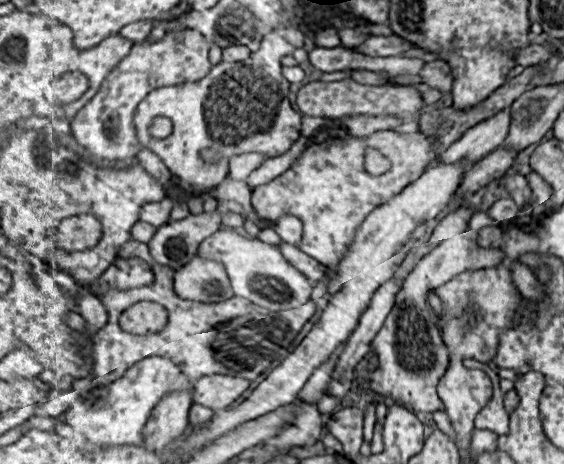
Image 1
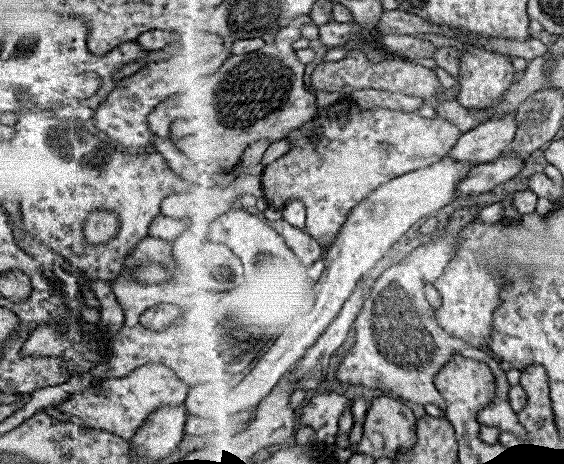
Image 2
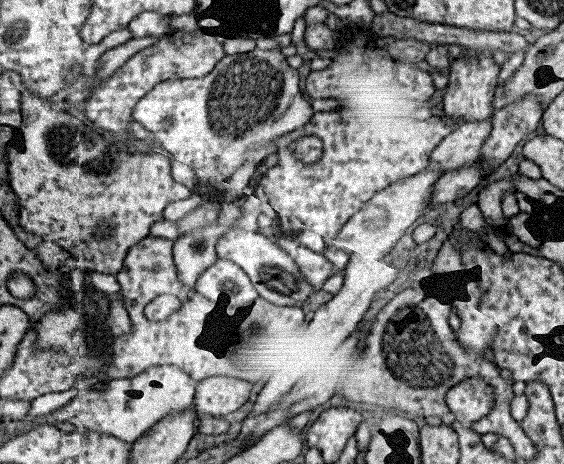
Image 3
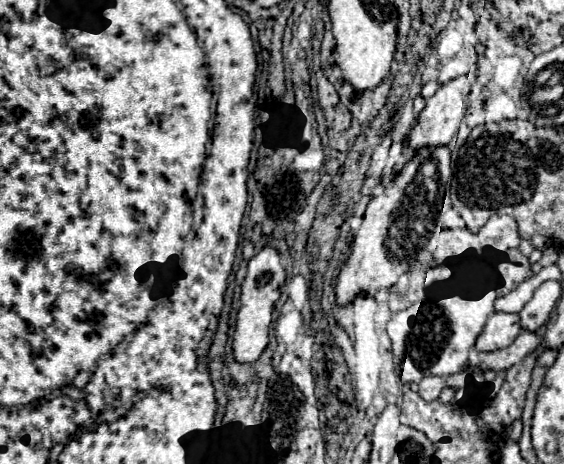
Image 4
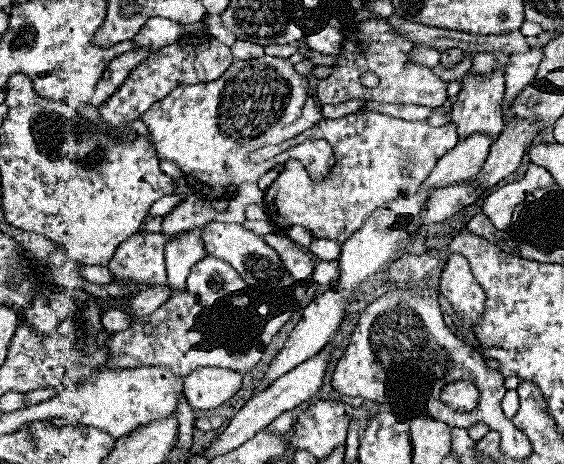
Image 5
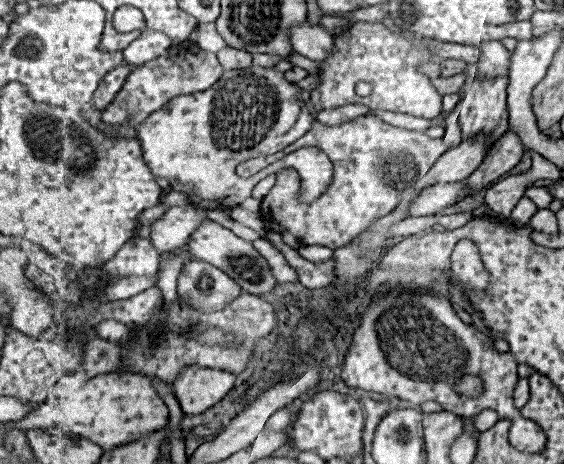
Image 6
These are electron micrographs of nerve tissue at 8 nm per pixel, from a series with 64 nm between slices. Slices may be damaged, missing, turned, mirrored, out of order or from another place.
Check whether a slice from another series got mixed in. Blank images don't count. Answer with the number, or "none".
4

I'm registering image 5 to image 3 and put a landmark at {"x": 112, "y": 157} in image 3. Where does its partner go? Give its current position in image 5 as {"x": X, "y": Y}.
{"x": 102, "y": 151}

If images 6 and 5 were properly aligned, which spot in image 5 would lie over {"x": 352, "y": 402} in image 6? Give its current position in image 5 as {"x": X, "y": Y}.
{"x": 344, "y": 405}

